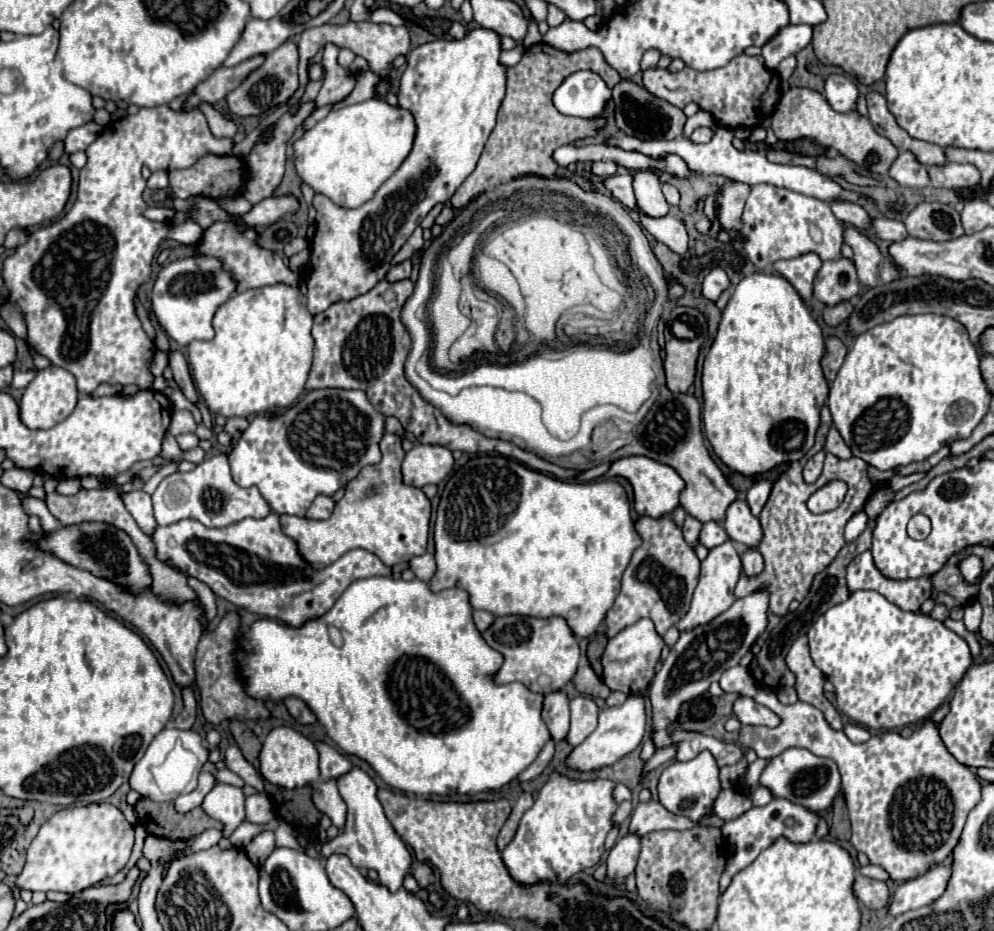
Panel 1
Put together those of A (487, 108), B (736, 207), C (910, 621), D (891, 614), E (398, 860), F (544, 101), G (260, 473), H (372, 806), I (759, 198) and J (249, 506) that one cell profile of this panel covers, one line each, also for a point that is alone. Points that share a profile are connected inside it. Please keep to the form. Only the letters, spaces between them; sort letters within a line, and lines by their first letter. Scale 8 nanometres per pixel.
A
B
C D
E H
F
G
I
J

